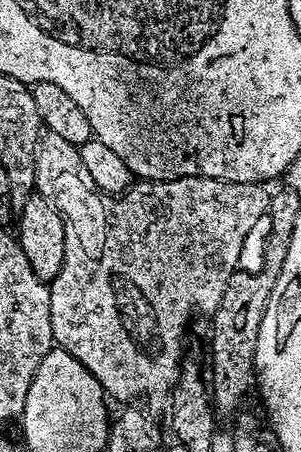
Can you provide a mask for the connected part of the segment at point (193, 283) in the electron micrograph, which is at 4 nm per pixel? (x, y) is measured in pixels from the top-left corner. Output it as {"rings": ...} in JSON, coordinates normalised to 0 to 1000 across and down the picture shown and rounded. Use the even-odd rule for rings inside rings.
{"rings":[[[156,292],[130,310],[126,336],[113,343],[113,367],[120,369],[113,405],[123,425],[176,445],[213,493],[213,582],[193,606],[179,611],[176,622],[163,624],[166,704],[173,706],[173,732],[189,770],[226,774],[336,847],[342,863],[369,881],[379,876],[392,887],[442,889],[442,878],[458,878],[468,869],[561,872],[591,843],[598,810],[611,796],[605,743],[615,741],[618,717],[628,715],[631,699],[645,692],[641,675],[654,666],[711,670],[728,664],[731,646],[751,637],[767,608],[801,584],[797,573],[817,551],[817,531],[860,500],[854,498],[857,489],[867,491],[887,478],[907,425],[880,403],[804,405],[791,398],[751,398],[744,392],[658,385],[651,389],[578,392],[571,398],[551,400],[458,396],[435,407],[415,427],[369,431],[326,418],[319,405],[306,405],[306,396],[282,378],[266,378],[262,347],[262,323],[226,316],[226,308],[199,308],[199,299],[169,292]]]}

